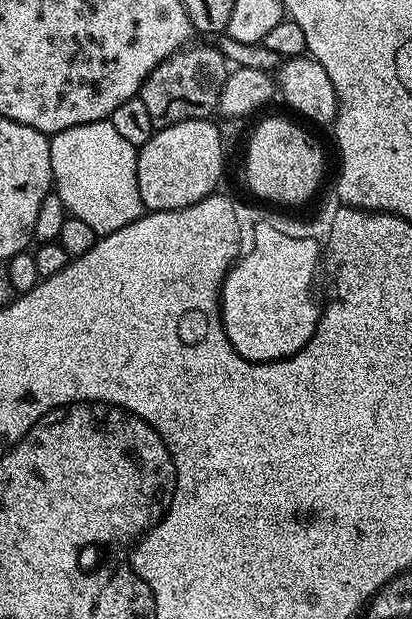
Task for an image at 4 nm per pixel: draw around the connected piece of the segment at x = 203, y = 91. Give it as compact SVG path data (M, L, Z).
M193 45L183 47L167 61L161 61L142 85L140 96L144 107L148 107L155 126L201 121L209 118L210 112L213 114L218 108L218 100L224 91L228 74L226 57L210 45Z

